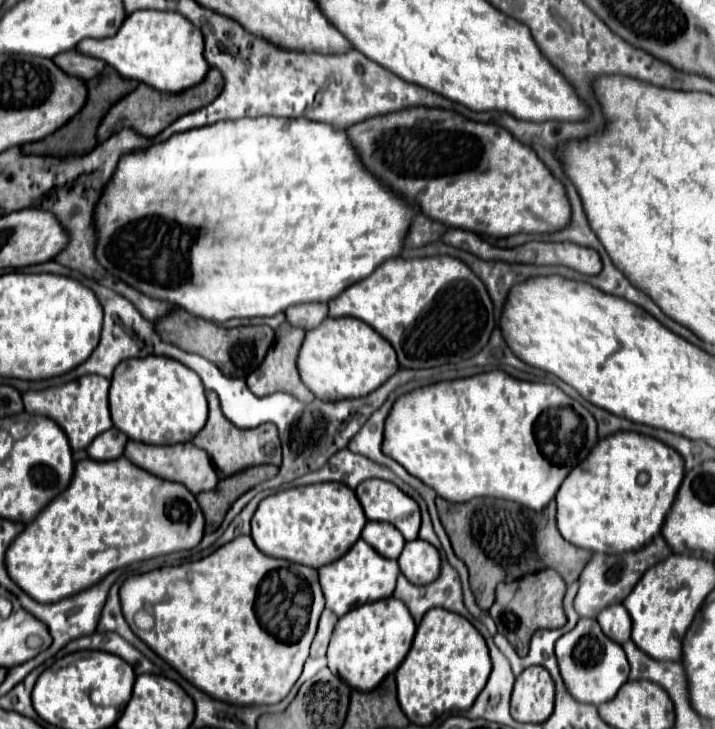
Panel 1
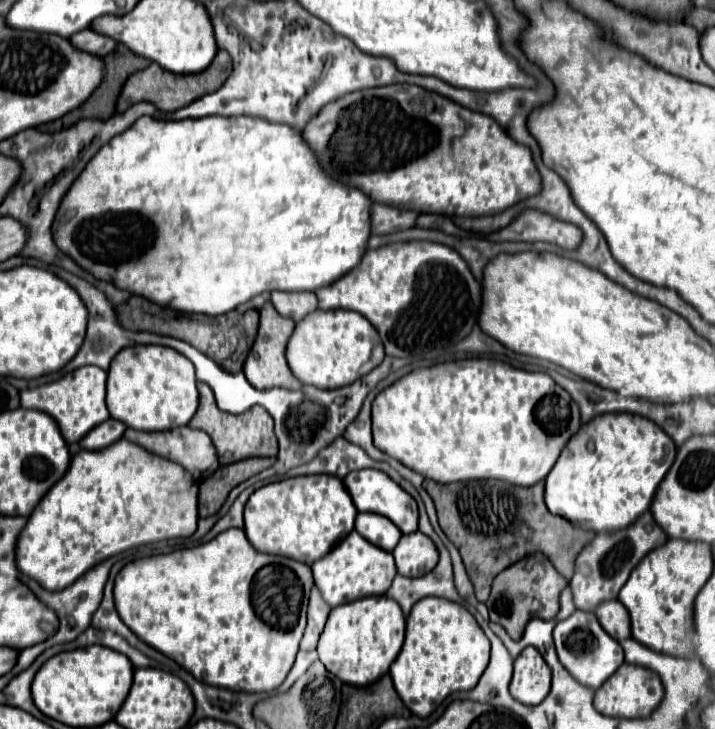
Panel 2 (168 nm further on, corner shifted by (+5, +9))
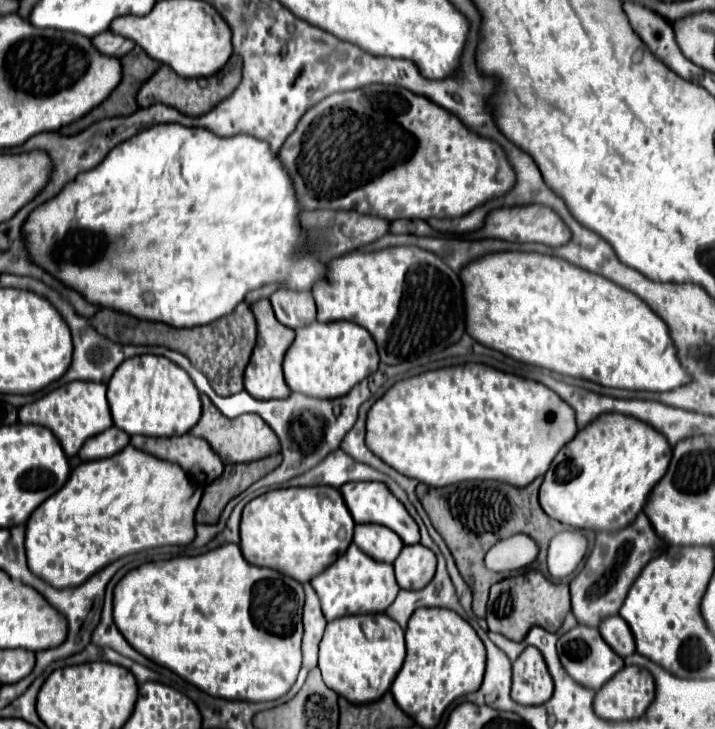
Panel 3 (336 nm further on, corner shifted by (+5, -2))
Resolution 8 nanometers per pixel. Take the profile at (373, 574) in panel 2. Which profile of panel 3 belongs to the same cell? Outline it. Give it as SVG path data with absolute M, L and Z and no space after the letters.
M354 543L348 547L340 559L336 559L326 571L312 579L312 587L320 597L322 613L326 621L344 615L358 615L358 613L382 613L392 605L400 587L394 579L394 567L390 563L376 561L360 551Z

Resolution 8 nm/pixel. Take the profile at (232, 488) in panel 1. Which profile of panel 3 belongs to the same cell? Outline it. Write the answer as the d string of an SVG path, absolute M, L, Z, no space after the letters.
M270 455L260 461L242 463L242 465L226 465L220 479L204 489L200 507L196 511L196 523L216 523L226 503L246 491L252 483L274 471L282 461L282 455Z

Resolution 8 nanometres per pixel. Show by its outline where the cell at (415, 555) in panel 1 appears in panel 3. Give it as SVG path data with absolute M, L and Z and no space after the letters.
M406 545L394 561L396 581L400 589L420 589L432 581L436 571L436 555L424 545Z

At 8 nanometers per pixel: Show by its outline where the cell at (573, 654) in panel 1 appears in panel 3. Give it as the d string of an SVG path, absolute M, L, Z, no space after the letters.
M576 625L574 629L558 637L558 655L560 655L560 663L566 669L566 673L582 687L588 687L594 691L598 691L608 679L612 679L612 675L616 675L616 671L624 667L624 659L616 655L608 647L608 643L604 643L598 629L586 627L586 625Z

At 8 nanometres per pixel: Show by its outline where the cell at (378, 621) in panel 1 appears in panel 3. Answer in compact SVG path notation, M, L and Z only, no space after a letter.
M386 613L346 615L326 625L318 667L324 683L332 691L346 697L350 703L372 703L390 689L404 663L404 655L404 631L392 617Z

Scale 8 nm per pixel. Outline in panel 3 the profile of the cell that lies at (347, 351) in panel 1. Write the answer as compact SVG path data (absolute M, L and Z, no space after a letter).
M332 321L332 323L310 323L308 327L300 327L296 329L296 339L290 345L290 349L286 351L286 383L292 391L296 393L304 393L308 397L342 397L346 395L356 383L364 381L368 375L372 375L378 369L378 351L376 351L376 343L372 339L372 335L368 331L364 331L364 327L356 325L356 323L348 323L348 321Z

